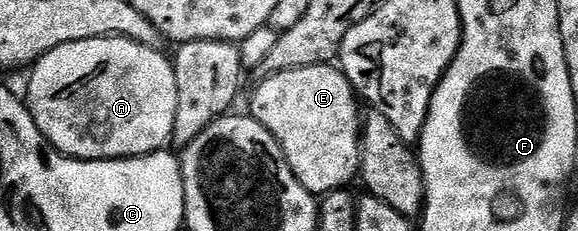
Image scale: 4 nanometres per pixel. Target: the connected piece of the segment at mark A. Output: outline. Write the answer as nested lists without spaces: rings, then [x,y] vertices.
[[[102,36],[89,38],[85,42],[69,42],[65,46],[57,46],[57,50],[49,50],[30,69],[31,81],[27,84],[25,103],[31,109],[33,118],[41,130],[44,140],[62,156],[72,156],[74,160],[127,160],[131,156],[148,156],[151,152],[158,152],[168,143],[173,134],[173,122],[177,118],[177,78],[175,65],[170,59],[162,56],[159,48],[150,48],[124,36]]]

